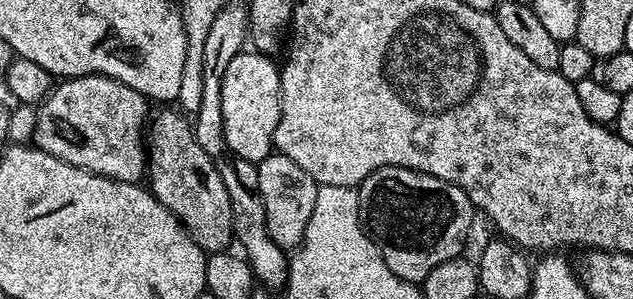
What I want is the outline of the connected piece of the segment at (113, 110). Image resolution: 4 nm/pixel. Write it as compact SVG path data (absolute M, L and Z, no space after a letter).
M111 77L60 80L38 106L34 144L49 155L114 181L139 183L145 177L148 98Z

